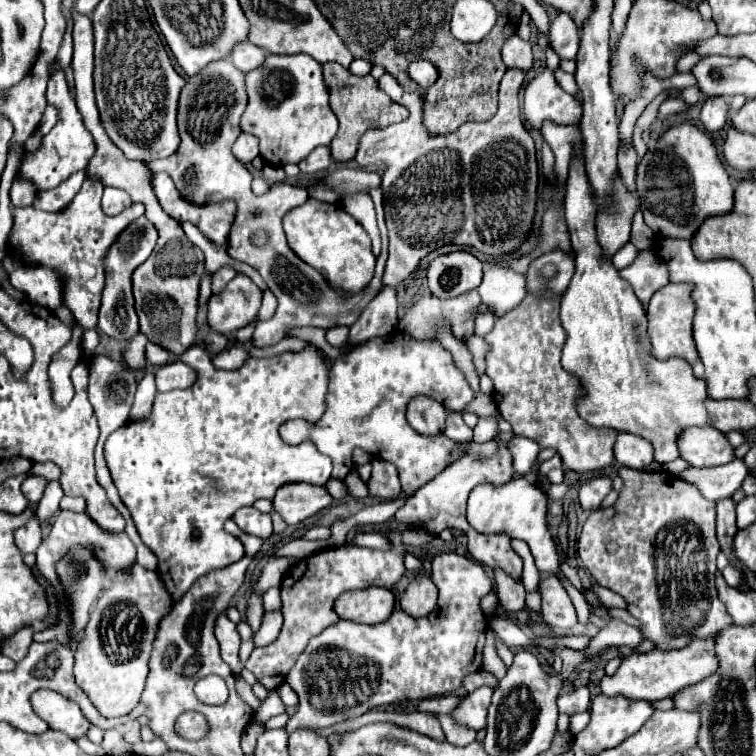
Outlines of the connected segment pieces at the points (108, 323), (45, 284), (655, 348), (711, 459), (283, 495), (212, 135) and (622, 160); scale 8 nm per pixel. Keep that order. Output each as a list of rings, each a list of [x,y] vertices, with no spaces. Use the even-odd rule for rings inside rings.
[[[137,218],[127,226],[127,230],[121,232],[117,242],[111,246],[107,260],[105,260],[105,290],[103,290],[103,302],[99,310],[99,324],[97,330],[111,336],[111,338],[125,338],[129,340],[137,330],[137,314],[133,308],[133,294],[131,294],[131,274],[137,266],[141,266],[149,254],[153,252],[157,244],[157,228],[149,224],[147,218]]]
[[[19,266],[9,274],[13,288],[23,292],[29,302],[37,302],[43,308],[55,310],[63,304],[61,296],[61,276],[51,268],[27,268]]]
[[[667,284],[661,290],[657,290],[653,294],[653,298],[649,300],[649,308],[647,308],[647,334],[649,334],[649,342],[651,342],[651,354],[655,358],[667,358],[667,356],[679,356],[683,358],[687,364],[691,364],[695,378],[703,378],[703,364],[699,360],[699,354],[695,350],[695,342],[691,336],[691,322],[693,322],[693,300],[691,300],[691,284]]]
[[[713,426],[687,428],[679,436],[679,454],[691,466],[721,466],[733,460],[733,448]]]
[[[285,484],[272,500],[274,510],[288,525],[297,525],[333,502],[323,486]]]
[[[217,60],[215,64],[207,64],[207,68],[203,68],[203,72],[199,72],[195,76],[189,76],[189,80],[183,86],[183,92],[179,96],[177,126],[179,126],[181,144],[179,144],[177,152],[167,156],[167,158],[151,160],[151,162],[145,162],[145,164],[153,172],[167,172],[173,178],[173,182],[177,186],[177,190],[181,192],[181,196],[185,200],[189,200],[191,204],[199,206],[199,204],[215,204],[215,202],[223,202],[223,200],[233,200],[237,204],[235,222],[233,222],[231,232],[229,232],[229,250],[227,252],[235,260],[241,260],[241,262],[247,262],[249,266],[253,266],[261,274],[265,284],[271,288],[271,292],[277,296],[277,302],[279,302],[273,318],[269,318],[267,322],[257,324],[257,328],[253,332],[253,346],[263,348],[263,346],[277,344],[283,338],[283,332],[293,330],[293,328],[301,328],[301,326],[317,326],[317,328],[349,326],[359,318],[361,310],[379,294],[379,290],[381,290],[381,272],[377,270],[375,278],[371,280],[371,284],[363,292],[343,300],[327,286],[327,282],[323,280],[323,276],[319,276],[319,272],[315,268],[311,268],[307,262],[303,262],[289,248],[287,236],[285,236],[285,230],[283,230],[283,216],[285,216],[287,210],[291,210],[295,206],[301,206],[309,198],[309,190],[305,186],[291,186],[287,182],[279,182],[279,184],[273,184],[269,188],[269,192],[263,194],[263,196],[253,194],[253,190],[251,190],[251,178],[253,176],[231,154],[231,146],[237,140],[237,136],[241,134],[239,118],[241,118],[241,114],[245,110],[245,104],[247,104],[247,96],[245,96],[245,88],[243,88],[243,72],[239,72],[231,64],[231,60]],[[259,230],[265,230],[265,234],[267,234],[267,242],[263,246],[257,246],[253,242],[253,234],[259,232]]]
[[[620,145],[617,159],[623,183],[630,192],[634,193],[636,190],[636,170],[639,161],[634,146],[625,148]]]

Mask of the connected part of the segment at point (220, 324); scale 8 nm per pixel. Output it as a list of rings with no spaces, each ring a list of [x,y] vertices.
[[[245,274],[235,276],[221,294],[209,298],[207,322],[213,332],[231,334],[257,318],[261,288]]]

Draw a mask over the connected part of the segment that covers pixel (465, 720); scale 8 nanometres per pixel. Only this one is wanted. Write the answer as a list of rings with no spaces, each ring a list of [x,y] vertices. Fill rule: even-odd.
[[[491,686],[477,688],[475,692],[461,698],[455,712],[451,712],[451,718],[457,724],[461,724],[465,728],[471,728],[475,732],[483,730],[485,724],[487,724],[487,708],[491,706],[491,696],[493,696]]]

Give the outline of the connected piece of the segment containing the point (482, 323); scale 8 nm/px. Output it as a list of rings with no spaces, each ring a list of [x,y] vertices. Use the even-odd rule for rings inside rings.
[[[483,310],[483,312],[477,314],[477,320],[475,320],[475,334],[477,334],[477,336],[485,336],[493,326],[495,326],[495,316],[493,316],[493,312]]]

